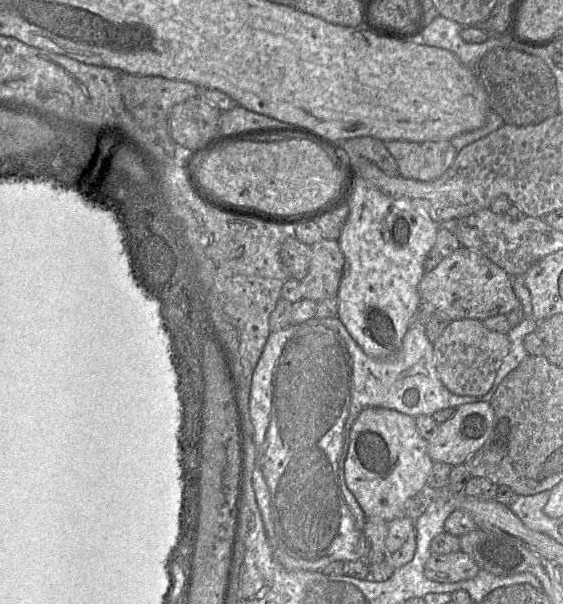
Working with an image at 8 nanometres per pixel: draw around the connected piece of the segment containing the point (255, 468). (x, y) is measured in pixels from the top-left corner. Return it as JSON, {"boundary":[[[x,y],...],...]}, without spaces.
{"boundary":[[[314,317],[305,321],[304,323],[291,324],[289,327],[283,330],[271,332],[253,375],[251,396],[249,401],[250,422],[243,422],[244,437],[251,437],[254,447],[244,447],[240,500],[250,500],[250,488],[252,485],[255,491],[258,506],[261,511],[269,543],[278,562],[284,568],[290,571],[322,572],[330,563],[334,561],[352,562],[357,560],[365,560],[368,553],[368,540],[365,534],[367,517],[345,482],[345,459],[349,450],[350,431],[360,413],[365,408],[383,407],[396,410],[415,418],[418,415],[432,416],[432,414],[434,414],[436,411],[445,408],[457,408],[463,404],[478,401],[490,402],[494,392],[502,380],[529,355],[524,348],[523,340],[527,334],[536,331],[538,323],[538,321],[532,318],[524,318],[517,326],[510,328],[507,334],[509,338],[509,352],[503,359],[491,390],[484,396],[460,396],[450,392],[444,386],[438,376],[435,366],[433,344],[426,335],[425,326],[419,322],[412,321],[403,337],[400,350],[393,357],[386,359],[374,359],[365,354],[362,348],[351,337],[346,327],[338,317]]]}

